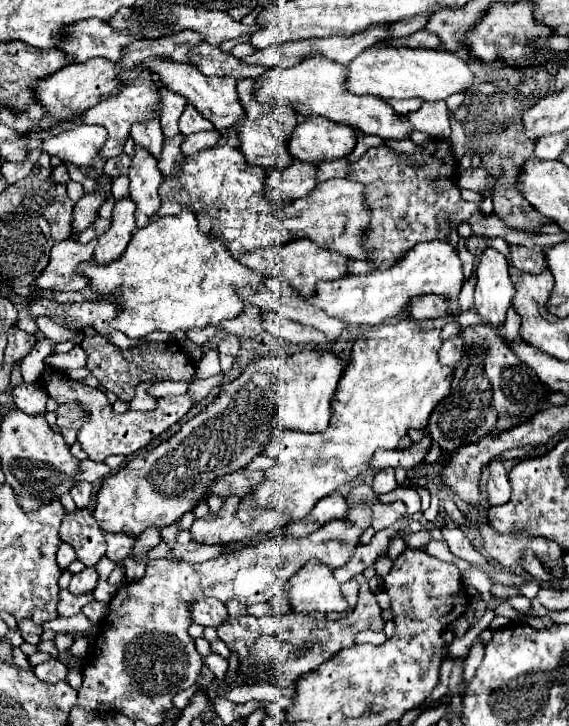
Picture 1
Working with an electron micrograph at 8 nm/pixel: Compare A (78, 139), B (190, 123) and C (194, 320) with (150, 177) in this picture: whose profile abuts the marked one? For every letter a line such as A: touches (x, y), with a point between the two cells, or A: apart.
A: apart
B: apart
C: touches (144, 226)

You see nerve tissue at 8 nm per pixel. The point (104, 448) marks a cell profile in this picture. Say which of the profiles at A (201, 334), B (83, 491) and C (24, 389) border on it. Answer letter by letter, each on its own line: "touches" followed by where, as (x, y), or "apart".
A: apart
B: apart
C: touches (43, 387)

